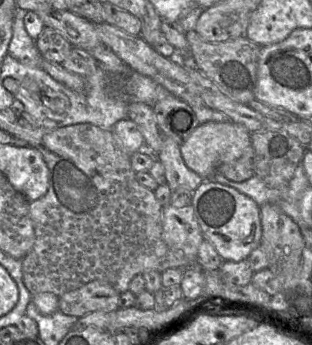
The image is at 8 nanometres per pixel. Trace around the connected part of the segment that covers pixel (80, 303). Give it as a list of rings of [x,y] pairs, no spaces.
[[[92,281],[59,297],[59,312],[80,318],[95,311],[119,309],[120,293],[101,281]]]

